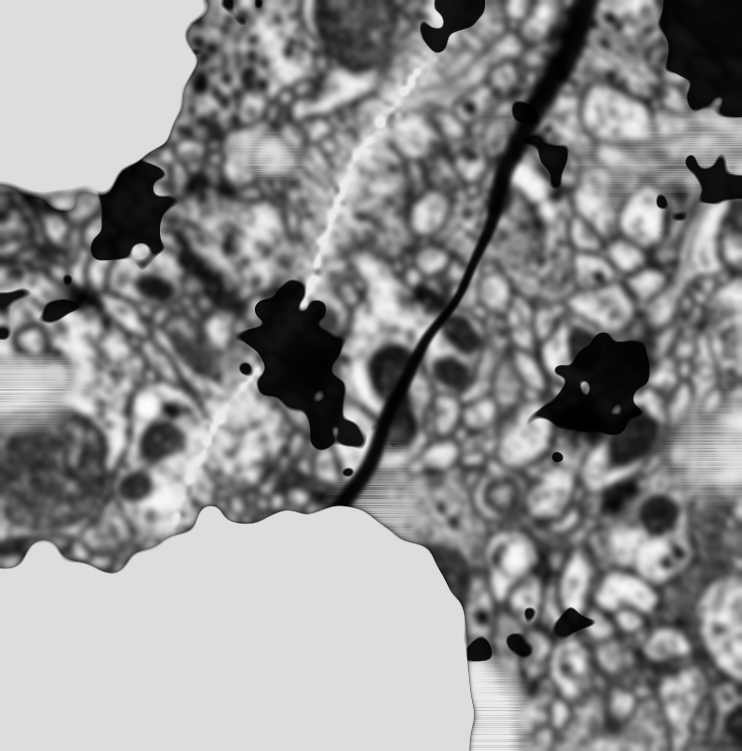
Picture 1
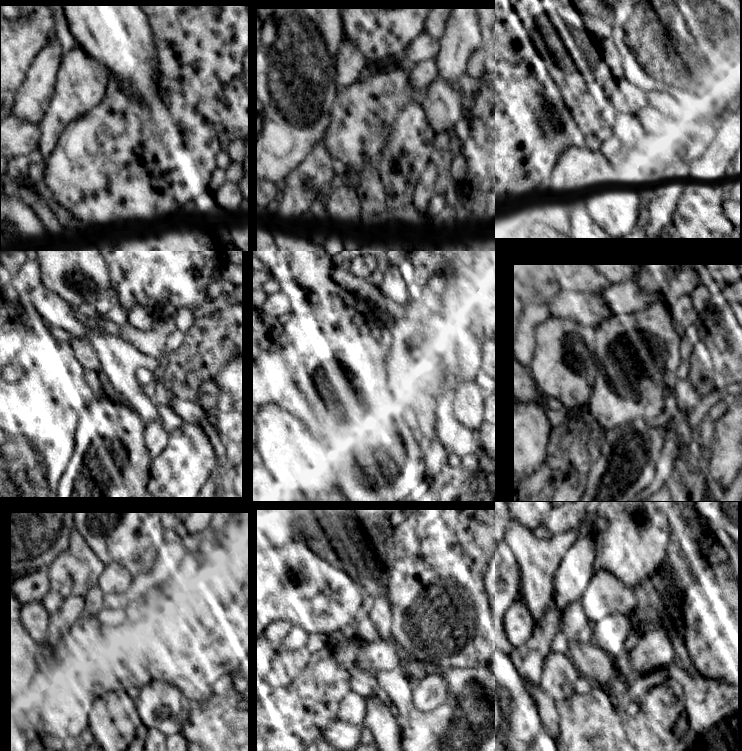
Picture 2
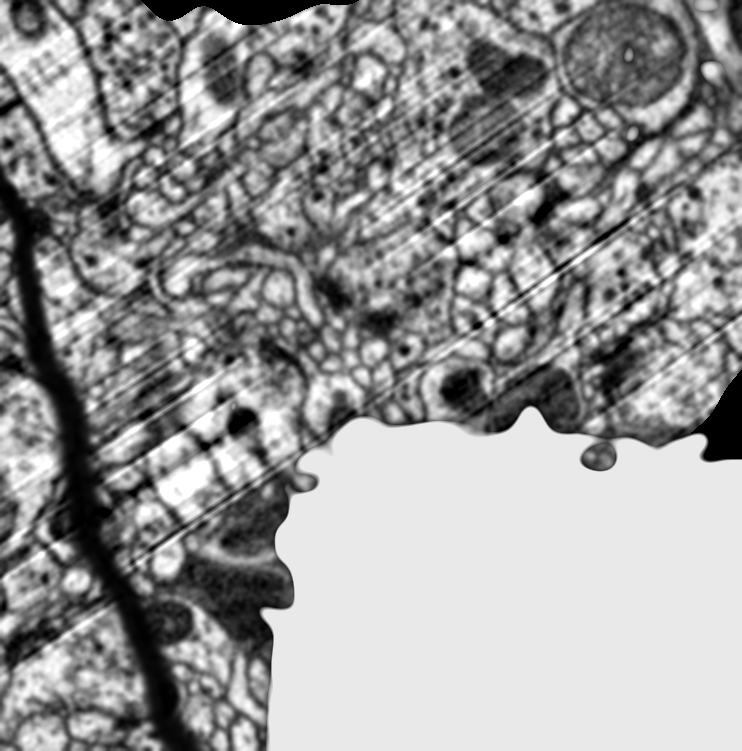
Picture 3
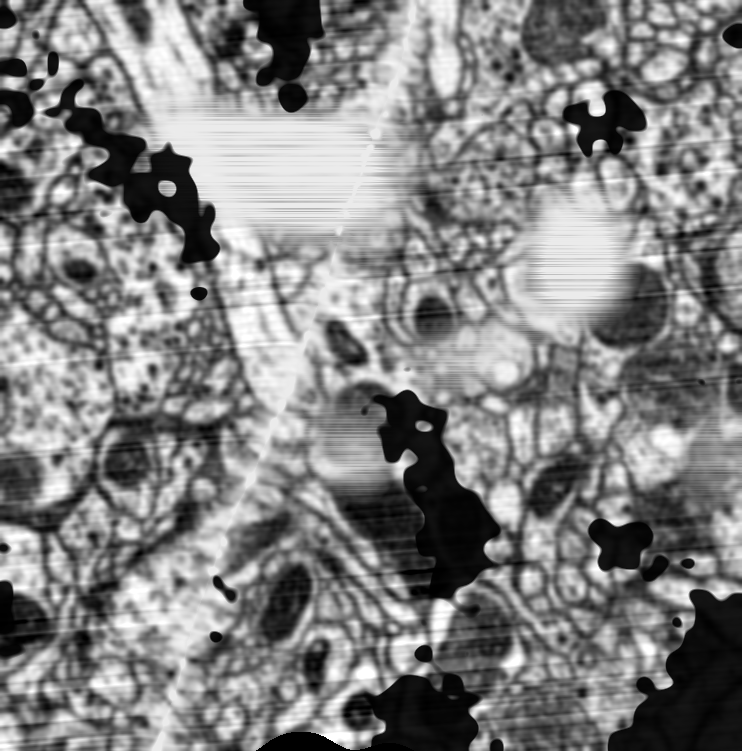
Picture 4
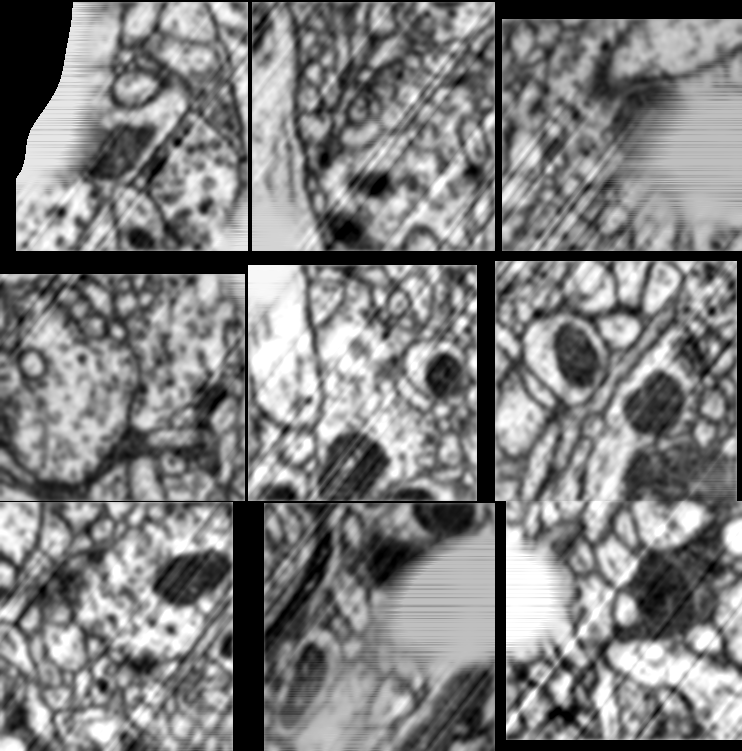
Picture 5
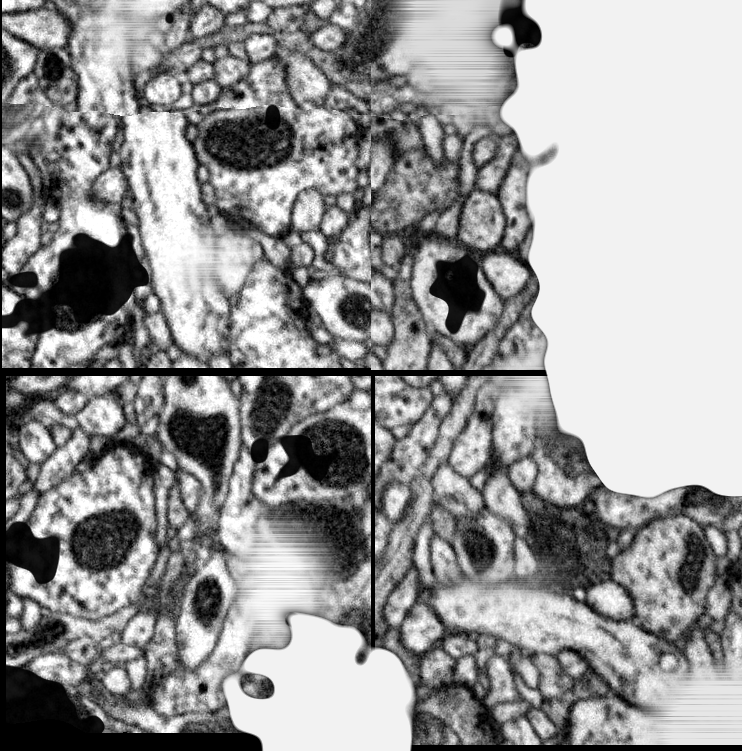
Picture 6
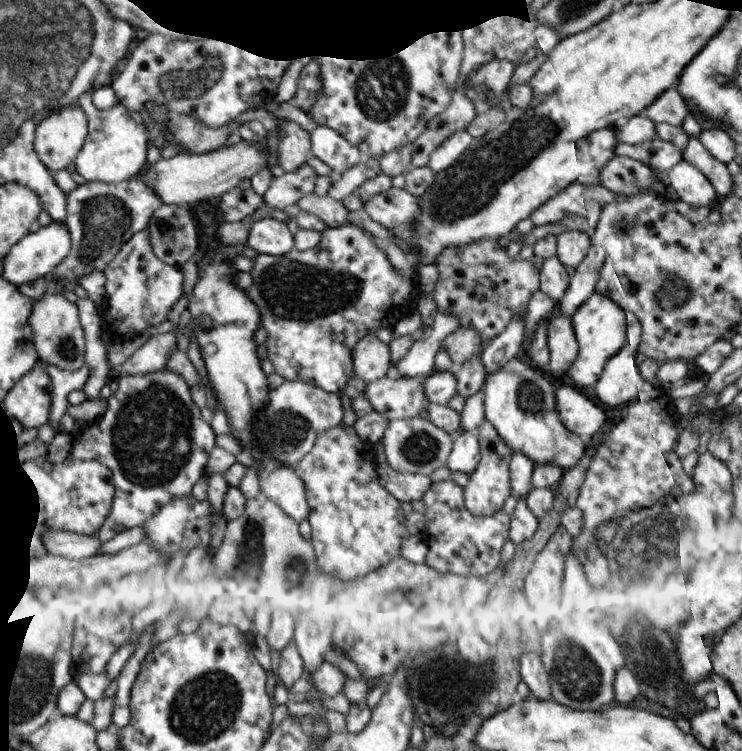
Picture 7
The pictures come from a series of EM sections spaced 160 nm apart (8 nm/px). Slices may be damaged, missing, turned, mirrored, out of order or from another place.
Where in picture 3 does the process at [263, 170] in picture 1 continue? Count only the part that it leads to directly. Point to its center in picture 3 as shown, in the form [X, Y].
[149, 209]

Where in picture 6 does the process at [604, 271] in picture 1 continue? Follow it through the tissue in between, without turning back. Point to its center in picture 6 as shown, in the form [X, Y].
[482, 227]

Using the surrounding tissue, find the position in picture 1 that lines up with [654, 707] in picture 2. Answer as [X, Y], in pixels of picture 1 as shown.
[659, 691]

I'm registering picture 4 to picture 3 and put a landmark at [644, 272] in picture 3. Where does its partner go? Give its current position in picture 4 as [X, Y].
[728, 165]

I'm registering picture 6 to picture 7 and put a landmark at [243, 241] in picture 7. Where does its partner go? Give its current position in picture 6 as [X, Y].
[133, 87]

